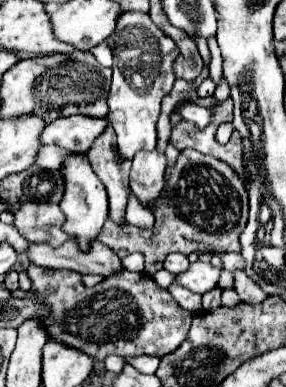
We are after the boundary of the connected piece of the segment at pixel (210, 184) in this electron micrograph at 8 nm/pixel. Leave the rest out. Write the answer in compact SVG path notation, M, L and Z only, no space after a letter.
M193 148L181 150L177 160L167 166L165 188L157 200L157 204L153 204L151 208L155 214L153 228L137 228L137 226L129 224L127 220L123 220L123 224L117 224L109 218L99 234L99 240L103 244L107 244L121 258L125 258L131 252L141 252L145 256L145 274L149 274L149 276L159 272L163 268L165 256L169 256L173 252L181 252L185 256L189 256L191 252L241 252L239 236L247 224L247 212L249 212L247 190L245 190L245 184L241 182L241 178L237 176L237 172L233 168L229 168L229 164L225 164L213 156L205 156Z

